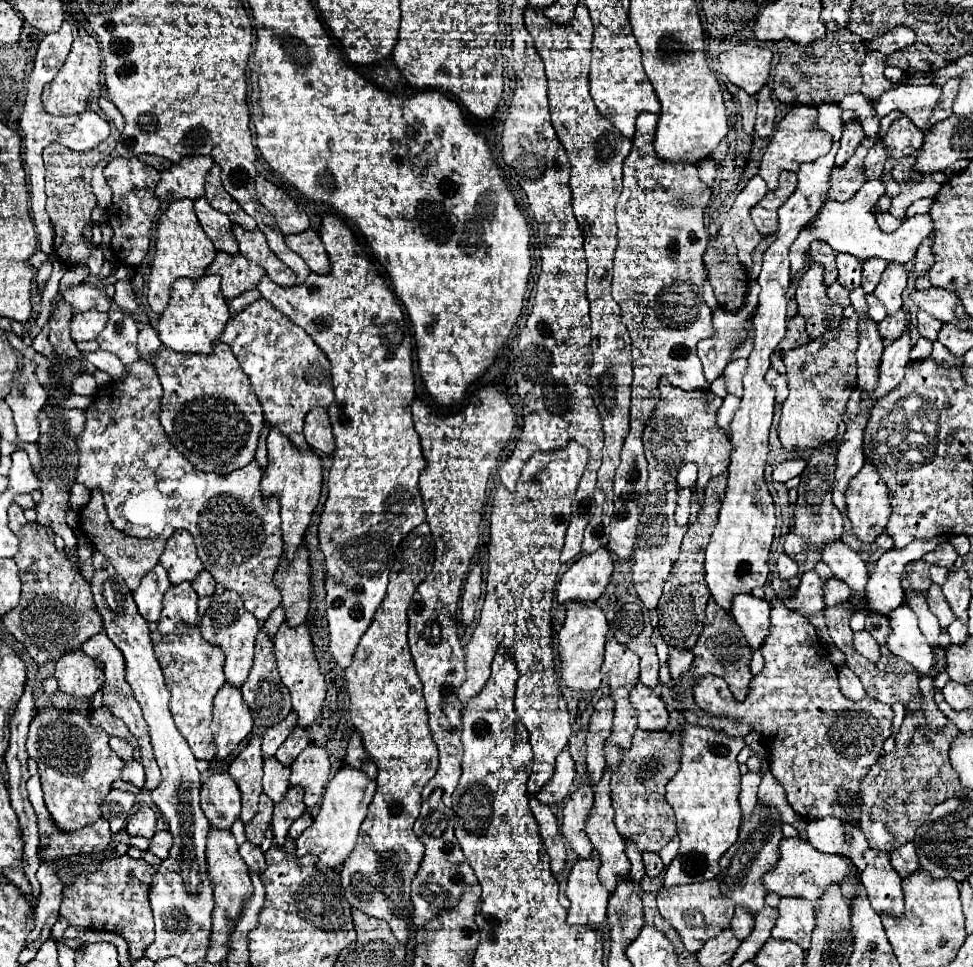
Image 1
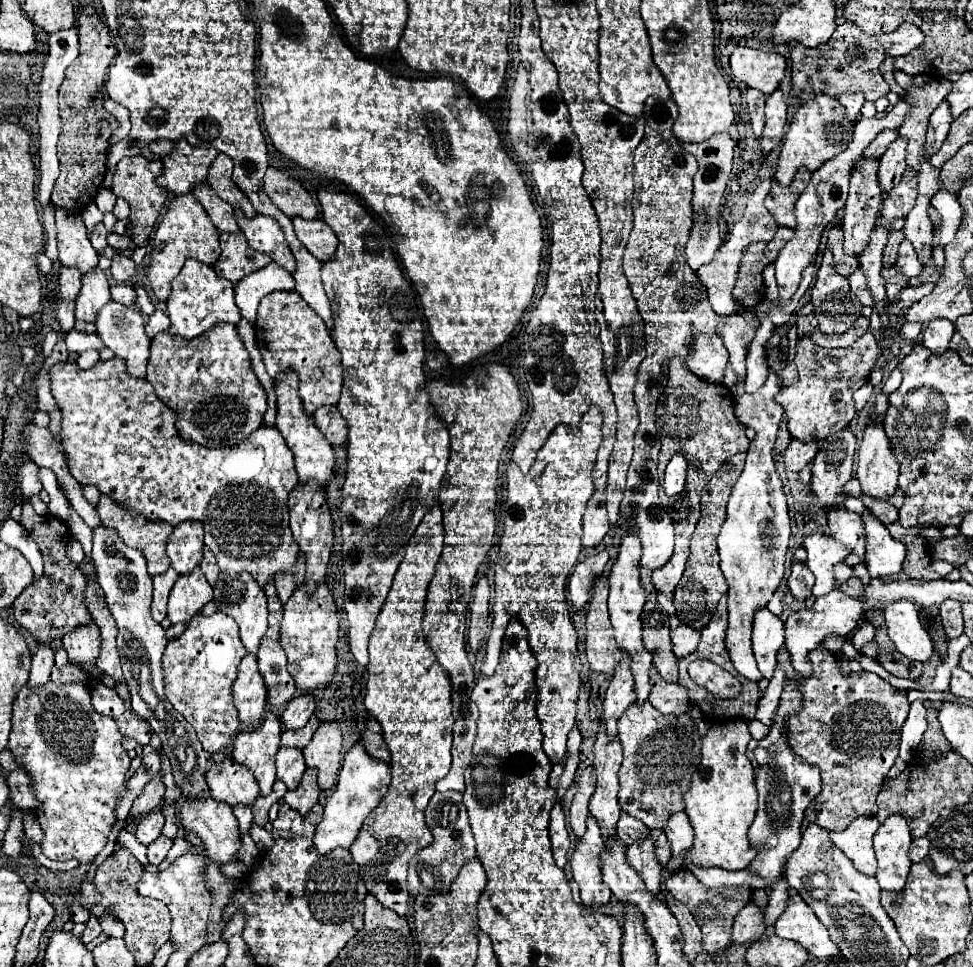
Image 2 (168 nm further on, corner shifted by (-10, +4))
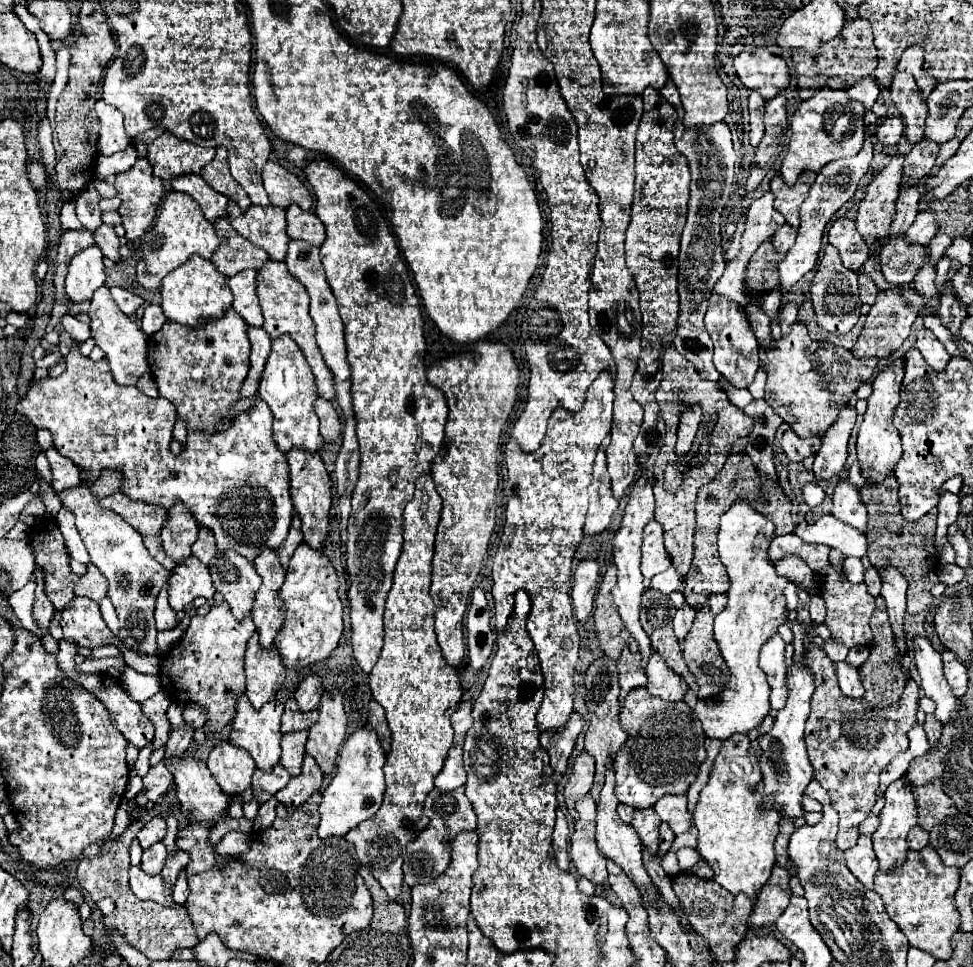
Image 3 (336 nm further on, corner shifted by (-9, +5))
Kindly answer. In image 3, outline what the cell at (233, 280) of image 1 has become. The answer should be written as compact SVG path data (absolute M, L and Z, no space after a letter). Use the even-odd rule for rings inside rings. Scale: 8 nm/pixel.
M226 217L218 219L214 229L220 237L220 247L212 255L212 263L224 277L234 277L244 269L260 269L268 261L268 253L246 241Z

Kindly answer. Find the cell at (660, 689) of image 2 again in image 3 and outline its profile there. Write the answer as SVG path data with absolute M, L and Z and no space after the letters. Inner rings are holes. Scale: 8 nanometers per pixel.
M652 653L648 667L646 667L646 677L648 677L648 693L656 695L664 701L682 701L682 697L688 691L688 685L682 677L678 677L662 659L660 653Z

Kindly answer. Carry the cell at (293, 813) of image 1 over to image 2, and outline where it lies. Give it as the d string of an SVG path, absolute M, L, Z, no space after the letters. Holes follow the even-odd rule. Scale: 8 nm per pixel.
M307 768L305 774L303 774L301 784L295 790L287 790L287 794L283 796L283 800L293 810L297 810L301 816L307 816L307 812L313 808L313 804L317 804L319 792L321 790L317 786L317 774L315 774L315 770Z

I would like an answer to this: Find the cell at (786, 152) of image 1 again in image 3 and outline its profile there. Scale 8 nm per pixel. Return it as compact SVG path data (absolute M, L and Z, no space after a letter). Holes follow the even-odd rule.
M822 87L816 91L816 95L796 109L792 117L792 135L788 143L788 153L782 161L780 175L786 185L794 185L798 175L802 171L814 171L818 173L826 163L840 159L840 157L852 157L862 147L862 135L864 135L864 121L862 121L864 109L858 105L858 101L846 97L844 91Z

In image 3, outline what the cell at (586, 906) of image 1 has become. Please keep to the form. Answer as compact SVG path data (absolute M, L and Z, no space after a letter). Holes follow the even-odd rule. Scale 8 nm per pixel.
M586 795L582 801L578 801L576 807L580 817L570 837L570 857L580 877L592 881L594 885L602 885L608 873L606 873L606 861L602 861L602 855L596 849L596 837L594 837L596 803L592 797Z

